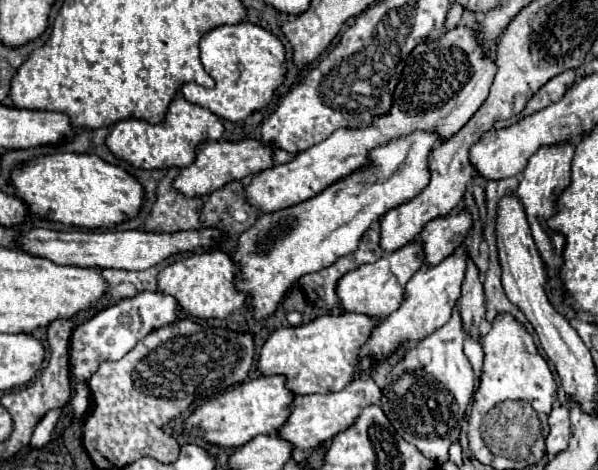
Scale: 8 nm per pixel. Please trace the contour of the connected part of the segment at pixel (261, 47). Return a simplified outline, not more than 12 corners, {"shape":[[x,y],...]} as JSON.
{"shape":[[219,26],[201,40],[213,88],[181,94],[243,120],[283,86],[285,46],[263,26]]}

